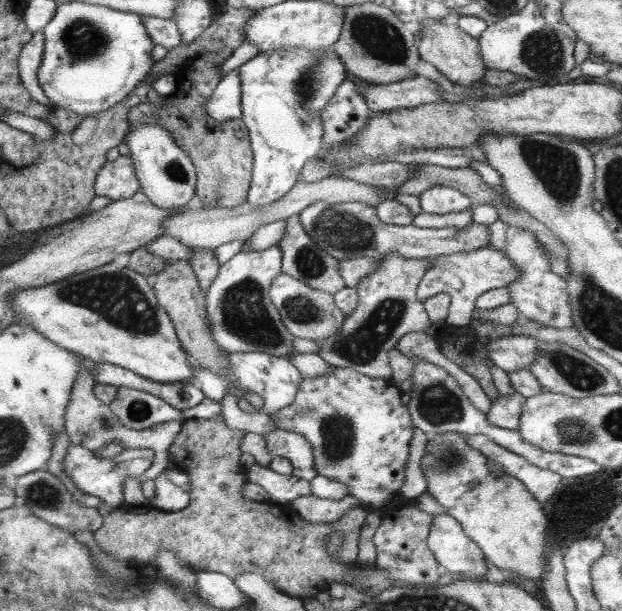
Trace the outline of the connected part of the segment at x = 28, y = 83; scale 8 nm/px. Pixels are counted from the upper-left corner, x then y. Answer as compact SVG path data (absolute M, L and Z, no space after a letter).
M43 30L38 31L34 33L32 40L29 40L22 47L22 52L19 54L19 75L24 88L36 102L44 106L51 106L51 102L41 89L38 80L38 69L42 62L44 41Z

